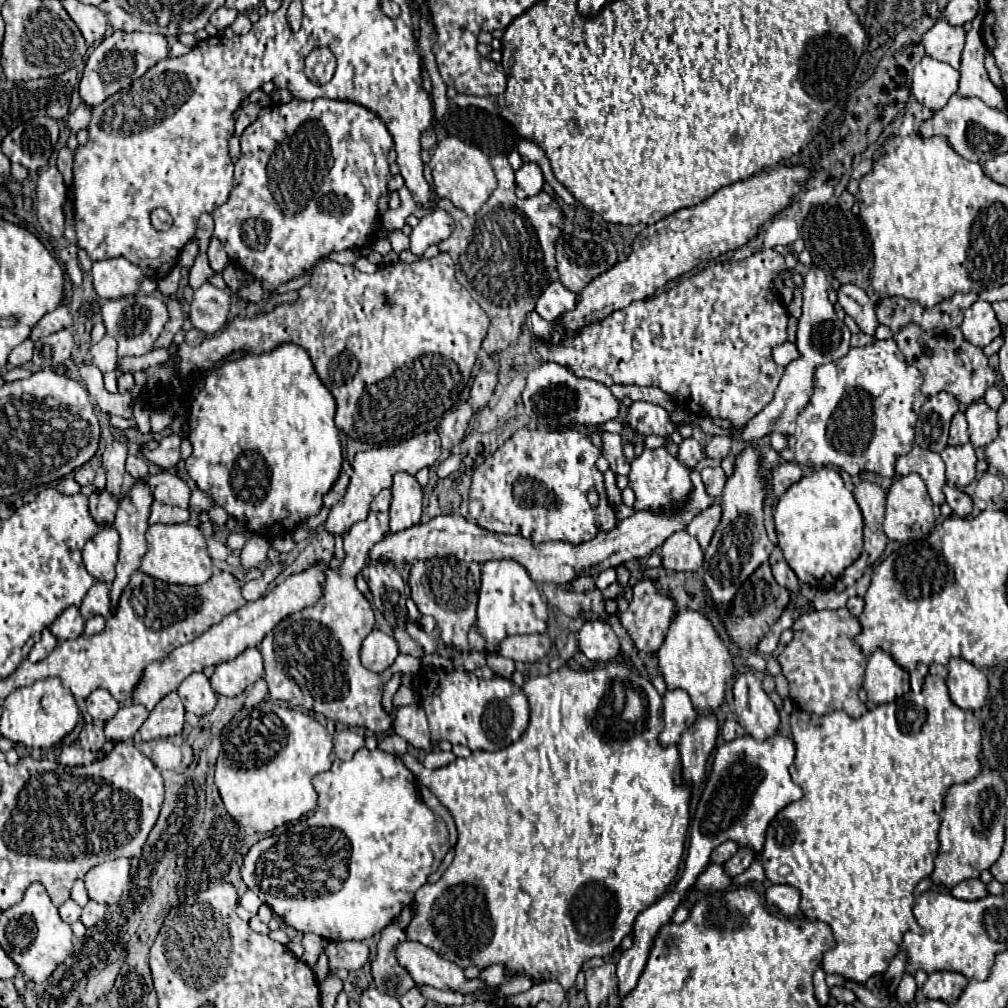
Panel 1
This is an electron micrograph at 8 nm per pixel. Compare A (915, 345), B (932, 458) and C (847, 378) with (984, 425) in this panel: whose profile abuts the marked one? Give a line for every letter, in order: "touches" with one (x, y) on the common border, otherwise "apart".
A: touches (973, 402)
B: apart
C: apart

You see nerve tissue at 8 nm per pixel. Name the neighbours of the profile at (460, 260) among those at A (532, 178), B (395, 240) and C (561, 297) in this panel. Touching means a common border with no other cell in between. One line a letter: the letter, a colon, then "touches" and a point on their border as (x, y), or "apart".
A: touches (516, 192)
B: apart
C: touches (543, 291)

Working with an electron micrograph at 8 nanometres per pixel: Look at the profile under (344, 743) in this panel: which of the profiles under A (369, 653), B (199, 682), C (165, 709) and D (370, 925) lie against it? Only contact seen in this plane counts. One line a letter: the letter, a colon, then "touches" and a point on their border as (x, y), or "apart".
A: apart
B: apart
C: apart
D: touches (352, 756)

